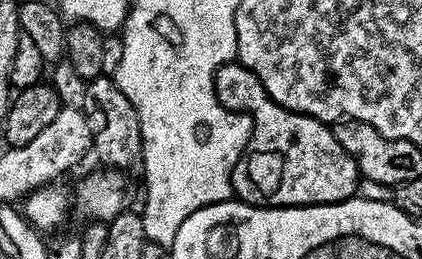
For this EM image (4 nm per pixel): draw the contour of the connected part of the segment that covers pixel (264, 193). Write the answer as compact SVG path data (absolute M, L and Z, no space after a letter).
M239 61L224 63L216 70L214 93L218 101L228 111L243 111L252 117L250 141L232 174L232 189L235 198L251 207L315 207L318 203L341 203L357 194L361 174L356 162L334 141L331 126L321 123L309 115L299 115L297 111L287 111L266 93L262 81Z

